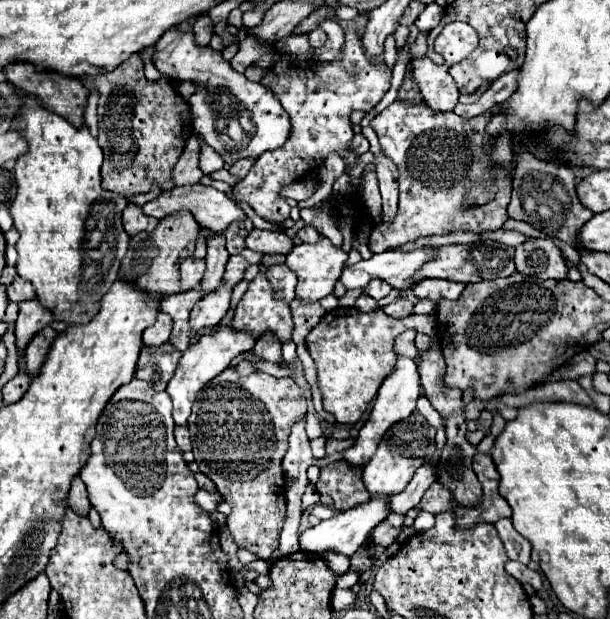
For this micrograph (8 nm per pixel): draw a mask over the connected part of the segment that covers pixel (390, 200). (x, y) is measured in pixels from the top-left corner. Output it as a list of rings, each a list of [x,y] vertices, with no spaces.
[[[370,126],[362,128],[362,134],[368,138],[370,152],[374,154],[374,164],[376,164],[376,174],[380,182],[380,194],[382,194],[382,212],[386,220],[390,220],[392,216],[396,216],[396,210],[398,210],[398,168],[388,156],[384,156],[384,152],[380,150],[376,132]]]

